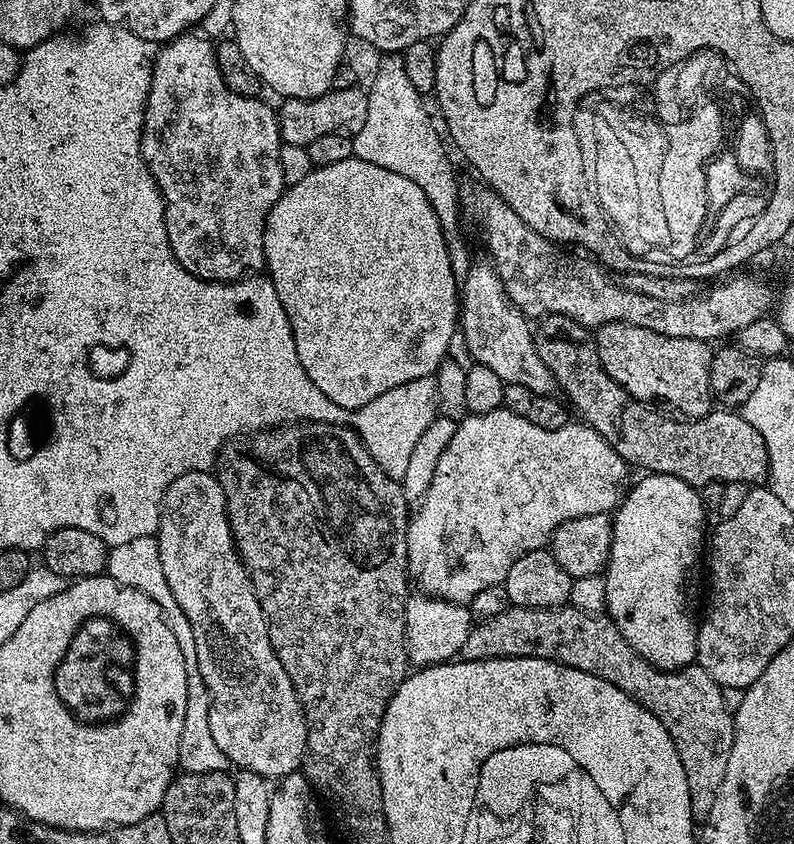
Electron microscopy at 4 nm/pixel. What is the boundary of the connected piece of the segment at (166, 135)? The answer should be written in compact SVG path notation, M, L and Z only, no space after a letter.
M185 34L175 36L167 41L157 51L152 61L152 81L144 107L144 129L140 135L142 146L142 158L150 170L150 174L156 179L156 185L164 199L164 221L166 222L166 238L170 242L170 250L174 258L190 274L194 274L200 280L218 280L231 282L243 280L253 274L259 273L265 267L264 263L264 223L278 198L284 193L286 187L282 178L282 164L280 162L280 117L275 107L263 104L263 99L255 96L243 96L234 94L230 86L222 78L222 70L218 70L216 61L216 44L203 34Z

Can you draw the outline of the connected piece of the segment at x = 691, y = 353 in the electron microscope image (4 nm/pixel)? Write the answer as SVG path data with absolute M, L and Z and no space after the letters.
M622 322L600 324L597 329L594 339L606 374L610 374L610 378L614 378L614 382L618 382L618 386L625 388L635 400L659 406L684 418L705 416L713 411L714 397L710 386L713 349L703 339L695 336L674 338L664 332Z

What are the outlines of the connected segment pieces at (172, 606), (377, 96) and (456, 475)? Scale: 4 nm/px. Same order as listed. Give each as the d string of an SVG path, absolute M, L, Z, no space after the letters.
M155 536L134 538L130 542L122 542L122 546L111 546L108 554L106 574L114 578L114 582L122 582L122 586L130 586L146 598L150 598L162 610L166 626L170 626L170 634L178 641L178 646L184 648L184 661L186 662L186 718L182 718L182 738L178 738L179 767L186 772L194 774L214 774L215 772L228 772L230 765L226 754L222 754L214 737L210 734L209 715L211 699L207 694L206 683L198 670L195 660L195 644L193 631L186 614L182 614L182 606L170 594L170 586L166 586L166 574L162 574L162 558L160 547Z
M388 54L369 81L367 87L366 119L362 129L352 136L352 152L360 161L373 163L394 174L408 177L421 187L438 217L443 237L447 240L451 269L455 280L462 284L472 265L472 258L462 234L462 190L458 188L456 174L448 160L428 112L422 102L423 95L414 88L404 70L402 56Z
M499 407L490 410L489 413L474 413L465 415L465 420L462 419L457 423L454 430L454 436L450 439L450 444L442 450L441 457L438 458L438 464L434 468L434 476L430 481L430 486L418 503L415 505L414 511L411 513L408 521L408 574L413 585L416 584L421 593L425 596L436 596L440 600L449 600L455 604L467 605L474 598L474 594L479 594L480 591L486 590L486 586L494 586L495 584L503 584L506 574L510 574L510 566L514 566L514 562L518 562L518 558L522 558L522 554L530 554L531 552L539 552L552 539L555 528L562 525L564 522L570 522L571 519L582 518L584 515L602 515L604 513L611 513L613 509L619 505L625 491L626 485L629 483L628 472L630 473L630 466L625 462L619 454L610 446L610 442L606 442L606 438L602 438L602 434L598 434L594 429L589 428L583 422L569 422L561 426L558 430L542 430L542 426L534 426L534 422L526 422L526 418L518 418L518 414L514 414L509 408Z

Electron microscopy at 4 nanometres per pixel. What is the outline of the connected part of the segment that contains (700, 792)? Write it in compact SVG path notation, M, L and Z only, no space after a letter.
M509 606L502 614L494 614L494 618L489 620L481 620L473 623L470 634L466 638L466 642L462 642L462 650L460 656L466 660L487 660L489 658L499 658L501 656L537 656L543 660L553 660L556 664L565 664L574 670L582 670L586 674L594 674L598 678L602 678L606 682L610 682L614 686L618 686L618 690L622 690L626 694L630 694L635 700L646 710L650 710L650 714L654 714L658 718L658 722L662 722L662 726L666 726L666 734L670 734L670 738L674 742L674 746L678 750L678 758L682 758L682 770L686 770L686 782L690 786L690 806L692 807L692 819L697 825L702 826L706 822L706 818L710 818L710 809L714 807L714 798L718 794L718 786L722 786L722 778L726 778L726 762L730 762L730 746L734 746L734 712L724 701L726 696L725 689L714 682L714 678L710 678L710 674L706 674L706 670L702 670L698 666L689 666L680 668L676 672L663 672L661 668L655 668L653 664L648 664L646 658L642 658L635 650L634 646L630 646L630 642L626 642L626 638L622 638L622 634L618 630L618 626L614 626L614 622L609 620L607 615L597 614L591 616L582 610L571 606L562 608L517 608Z

